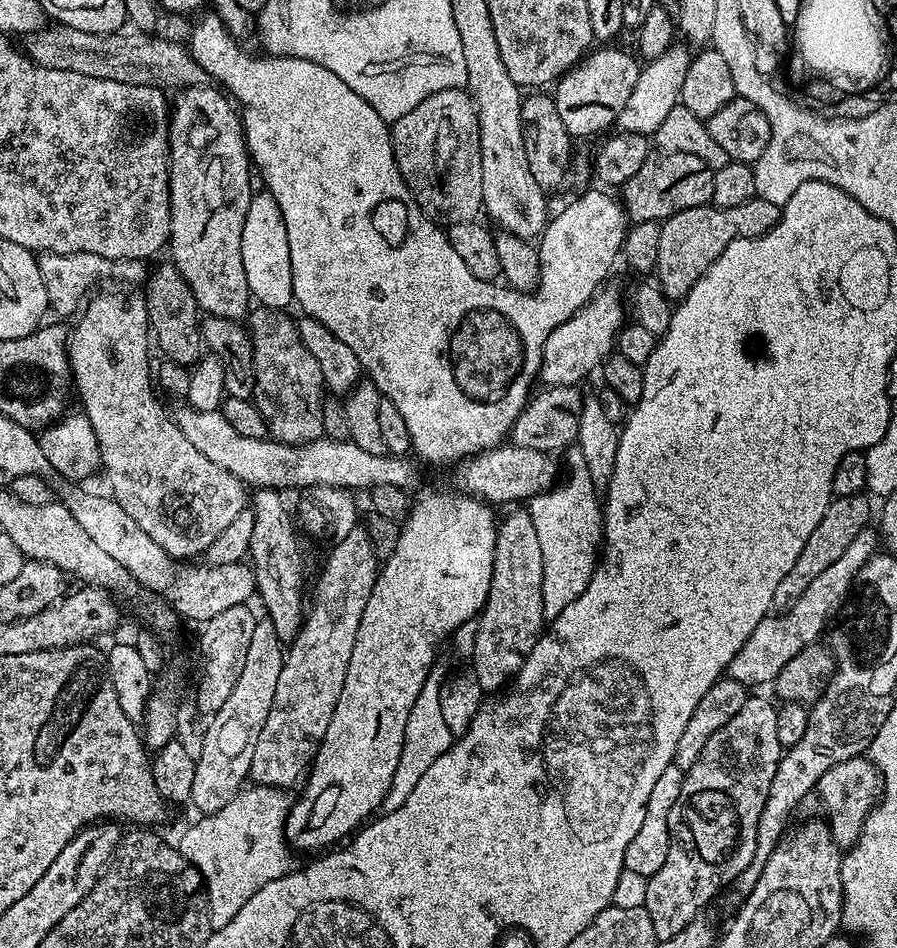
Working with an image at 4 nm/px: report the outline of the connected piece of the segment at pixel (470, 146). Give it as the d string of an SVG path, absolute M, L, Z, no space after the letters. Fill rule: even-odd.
M464 88L438 90L410 114L391 121L394 158L418 206L441 226L471 224L481 215L482 154L476 104Z

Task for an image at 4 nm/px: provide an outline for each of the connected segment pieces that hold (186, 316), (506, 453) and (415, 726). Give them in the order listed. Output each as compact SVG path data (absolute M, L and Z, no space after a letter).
M165 262L157 272L153 271L146 281L146 303L148 305L148 323L154 344L164 351L164 360L173 360L175 364L194 366L206 354L204 333L202 331L202 313L194 294L176 269L175 264Z
M515 446L491 448L471 457L463 465L465 468L460 472L460 484L464 488L461 489L477 498L483 498L494 506L528 502L539 492L546 492L557 483L556 460L555 455L529 448Z
M434 672L429 673L427 682L424 683L414 706L411 708L410 718L406 722L406 738L404 739L402 758L398 762L398 770L394 770L394 782L390 782L390 790L384 799L382 805L384 812L398 810L398 806L402 806L410 798L410 792L414 790L414 786L418 786L422 774L426 774L426 770L430 770L430 766L434 766L436 759L442 754L446 754L446 750L454 743L454 737L442 717L439 700L441 683L440 678L437 678L436 675L437 673Z

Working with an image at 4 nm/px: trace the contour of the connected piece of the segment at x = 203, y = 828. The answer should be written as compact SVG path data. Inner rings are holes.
M265 784L245 786L222 810L201 815L197 824L181 834L178 847L200 872L213 929L226 926L266 882L282 878L293 867L293 853L284 838L284 823L293 806L288 795L285 789L268 788Z

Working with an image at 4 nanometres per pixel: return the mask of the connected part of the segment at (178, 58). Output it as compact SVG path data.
M45 26L39 32L27 33L23 51L33 62L42 68L54 70L74 70L74 74L90 74L90 78L106 78L110 82L126 82L130 86L154 86L165 90L181 90L203 85L206 73L199 62L196 61L191 51L172 40L163 40L160 34L147 32L129 31L129 36L124 36L123 31L109 32L107 36L102 34L90 34L86 30L74 30L63 26Z

